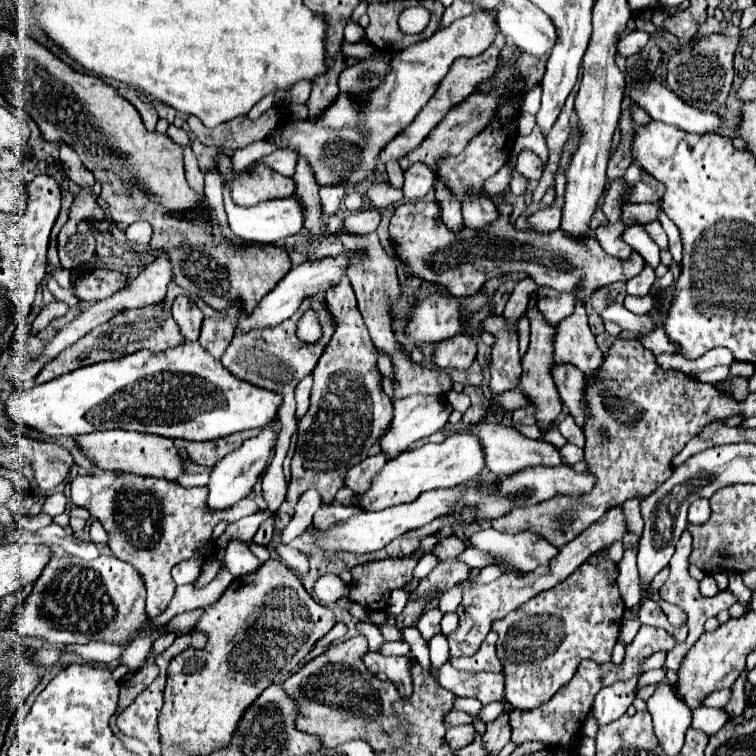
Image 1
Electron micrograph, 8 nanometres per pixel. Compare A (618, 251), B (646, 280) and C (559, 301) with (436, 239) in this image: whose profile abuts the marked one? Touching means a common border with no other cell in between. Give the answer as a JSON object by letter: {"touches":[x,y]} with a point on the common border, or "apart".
{"A":{"touches":[610,254]},"B":{"touches":[637,274]},"C":{"touches":[559,291]}}

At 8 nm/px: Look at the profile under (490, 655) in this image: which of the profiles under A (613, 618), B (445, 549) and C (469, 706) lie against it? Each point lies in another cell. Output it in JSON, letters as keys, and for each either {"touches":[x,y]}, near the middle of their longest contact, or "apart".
{"A":{"touches":[496,649]},"B":"apart","C":"apart"}

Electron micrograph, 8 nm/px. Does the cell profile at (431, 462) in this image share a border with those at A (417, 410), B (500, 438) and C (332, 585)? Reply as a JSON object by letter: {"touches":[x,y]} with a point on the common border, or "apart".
{"A":{"touches":[397,454]},"B":{"touches":[480,446]},"C":"apart"}

